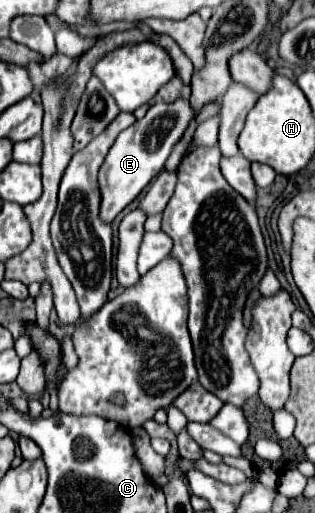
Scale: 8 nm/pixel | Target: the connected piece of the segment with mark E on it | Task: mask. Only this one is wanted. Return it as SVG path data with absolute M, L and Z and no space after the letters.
M175 99L173 103L155 103L149 107L147 115L141 121L135 121L131 127L119 133L117 141L109 149L107 159L99 169L99 187L103 195L101 219L111 223L119 211L123 211L147 185L155 179L171 155L173 147L185 135L189 123L195 119L195 109L189 99Z

